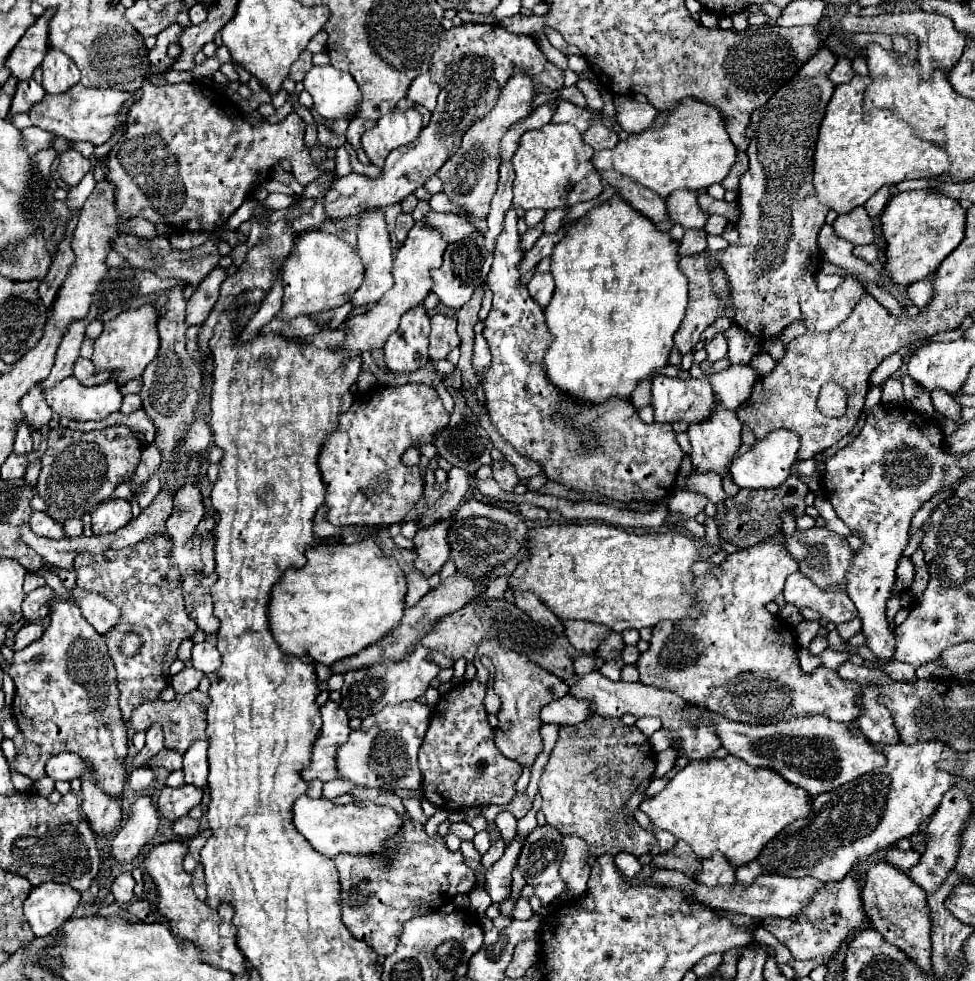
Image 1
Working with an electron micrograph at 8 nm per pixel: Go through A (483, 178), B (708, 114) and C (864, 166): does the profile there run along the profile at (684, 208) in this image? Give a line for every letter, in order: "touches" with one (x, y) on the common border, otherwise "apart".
A: apart
B: touches (681, 190)
C: apart

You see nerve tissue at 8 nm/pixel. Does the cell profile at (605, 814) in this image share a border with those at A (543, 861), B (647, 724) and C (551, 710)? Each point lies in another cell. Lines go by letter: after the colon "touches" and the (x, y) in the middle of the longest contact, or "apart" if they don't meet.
A: touches (555, 828)
B: touches (641, 731)
C: touches (578, 723)

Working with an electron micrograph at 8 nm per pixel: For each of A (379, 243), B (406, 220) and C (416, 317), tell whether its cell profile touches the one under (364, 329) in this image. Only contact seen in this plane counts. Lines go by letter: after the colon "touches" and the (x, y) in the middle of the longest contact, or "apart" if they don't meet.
A: touches (393, 281)
B: touches (408, 233)
C: touches (399, 323)

